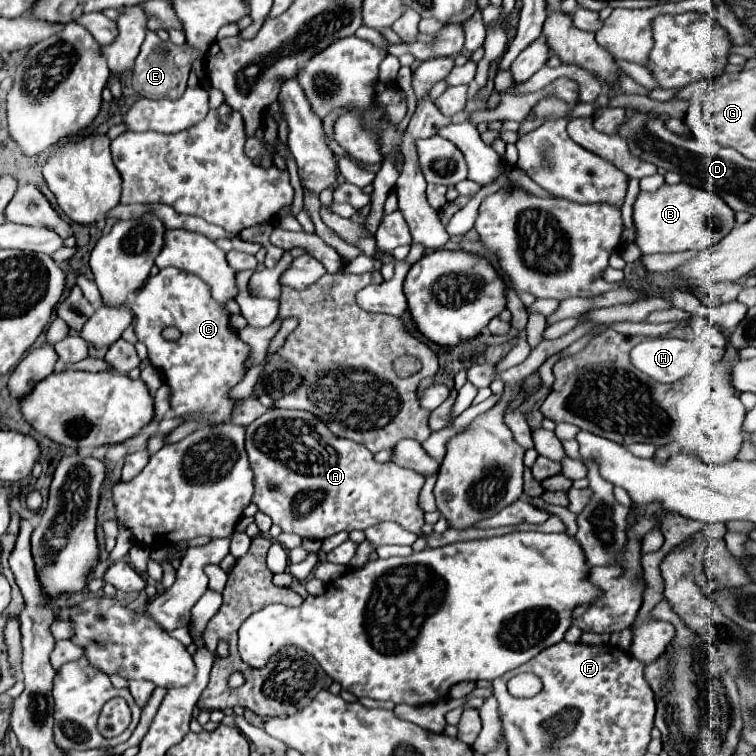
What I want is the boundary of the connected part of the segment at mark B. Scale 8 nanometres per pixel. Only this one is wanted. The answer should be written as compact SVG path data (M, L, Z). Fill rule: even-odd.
M663 184L657 192L639 192L633 206L633 222L637 228L635 244L643 254L705 250L727 236L735 226L735 212L713 192L687 184Z

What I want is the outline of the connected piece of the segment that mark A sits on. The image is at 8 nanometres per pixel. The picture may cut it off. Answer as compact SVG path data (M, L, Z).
M273 408L265 412L261 418L247 426L245 450L253 468L255 492L251 502L257 504L259 512L267 514L273 524L281 526L283 532L293 532L301 538L325 540L341 530L365 530L383 520L391 520L415 534L421 534L421 526L425 520L423 510L417 506L417 496L425 478L393 462L377 462L365 446L333 436L319 418L311 416L305 410Z

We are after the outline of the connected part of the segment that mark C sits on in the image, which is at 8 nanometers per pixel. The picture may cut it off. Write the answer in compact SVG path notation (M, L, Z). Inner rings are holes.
M165 268L157 276L151 276L147 284L137 292L131 310L135 314L135 336L143 342L149 350L151 364L163 374L165 384L169 386L169 404L175 412L175 418L183 422L197 422L199 428L203 426L217 426L231 420L231 412L239 400L229 398L229 390L243 380L247 374L247 362L251 348L239 340L237 332L231 326L231 312L213 300L209 286L189 272L177 268ZM165 328L177 328L181 332L179 340L165 340L161 332Z

